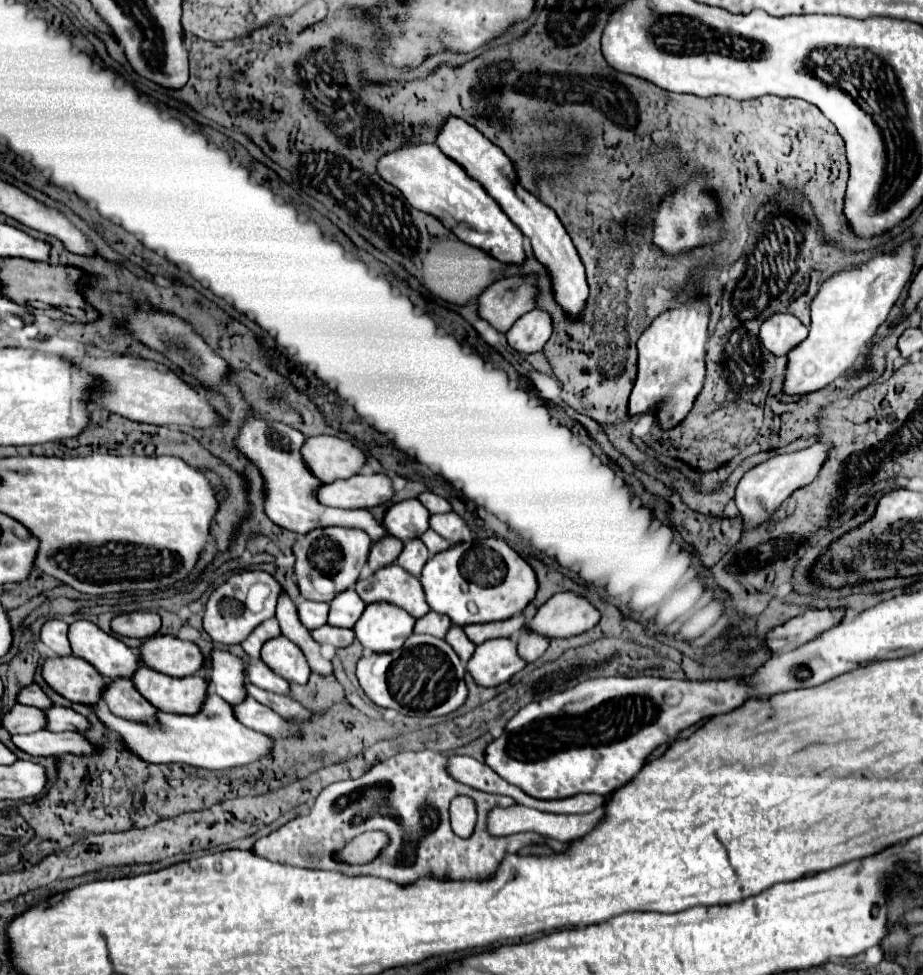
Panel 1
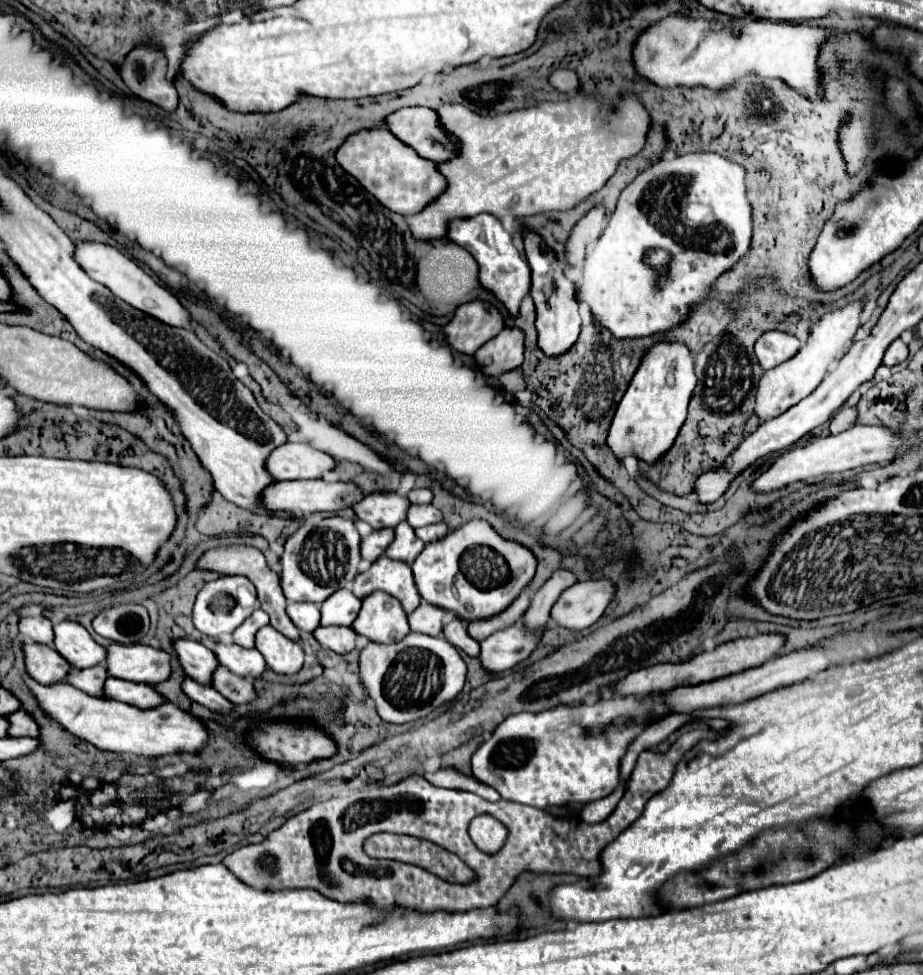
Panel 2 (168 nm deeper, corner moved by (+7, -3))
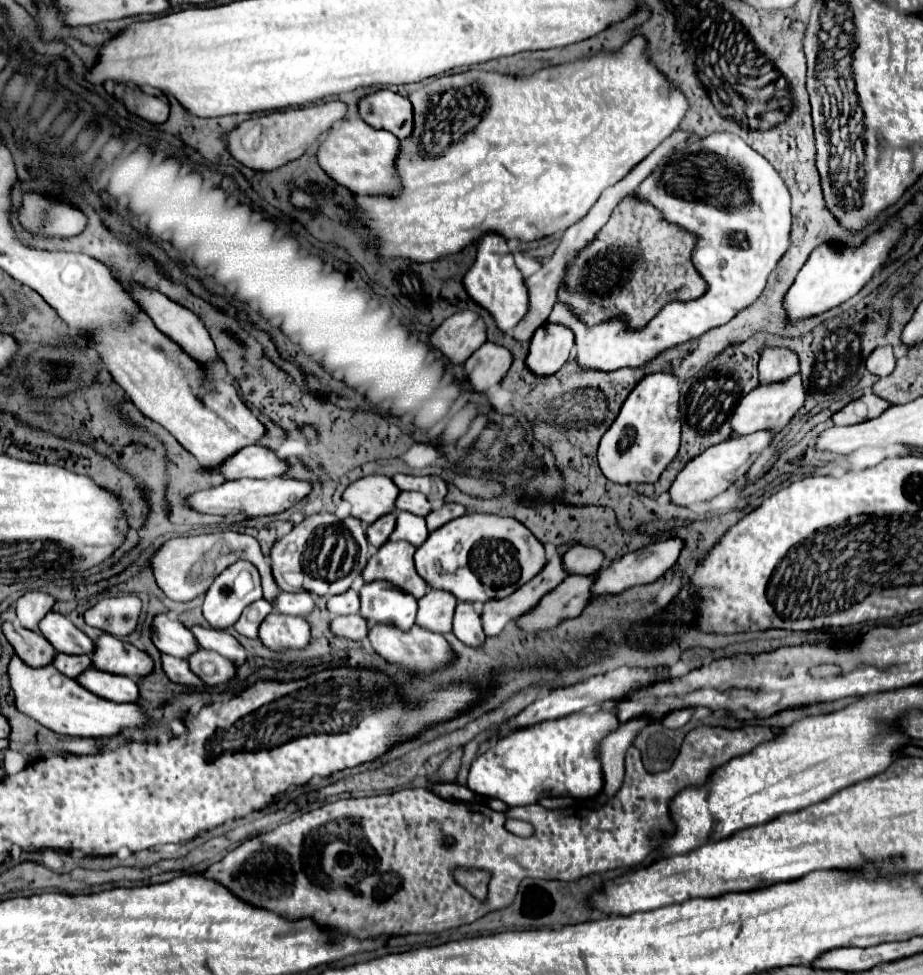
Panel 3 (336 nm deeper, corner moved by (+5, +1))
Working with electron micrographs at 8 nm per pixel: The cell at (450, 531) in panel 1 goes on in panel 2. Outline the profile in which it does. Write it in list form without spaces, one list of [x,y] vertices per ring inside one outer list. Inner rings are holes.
[[[411,505],[407,513],[407,521],[411,527],[423,527],[423,525],[443,521],[443,515],[433,505]]]

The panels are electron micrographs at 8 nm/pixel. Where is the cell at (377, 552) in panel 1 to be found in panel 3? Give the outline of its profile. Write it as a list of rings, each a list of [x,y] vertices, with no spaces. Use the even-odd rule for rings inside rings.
[[[395,515],[381,517],[373,525],[369,525],[369,529],[367,529],[367,541],[373,547],[381,547],[383,543],[387,543],[389,535],[393,533],[393,529],[395,529]]]

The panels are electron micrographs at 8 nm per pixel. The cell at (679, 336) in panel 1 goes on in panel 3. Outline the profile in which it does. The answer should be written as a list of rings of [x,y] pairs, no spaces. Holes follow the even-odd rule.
[[[651,373],[633,387],[617,419],[601,437],[599,467],[613,483],[655,483],[663,469],[679,451],[681,413],[679,413],[679,377],[671,373]]]

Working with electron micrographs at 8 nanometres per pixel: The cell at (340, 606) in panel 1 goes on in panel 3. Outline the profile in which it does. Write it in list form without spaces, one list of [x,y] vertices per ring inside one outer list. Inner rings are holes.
[[[349,589],[341,595],[329,597],[327,611],[331,615],[355,615],[355,613],[359,613],[359,593],[355,589]]]

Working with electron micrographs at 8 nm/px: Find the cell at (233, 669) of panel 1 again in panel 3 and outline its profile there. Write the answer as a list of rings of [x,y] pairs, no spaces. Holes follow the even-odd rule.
[[[161,613],[153,619],[151,639],[161,653],[173,655],[177,659],[189,659],[195,651],[199,651],[197,639],[175,615]]]

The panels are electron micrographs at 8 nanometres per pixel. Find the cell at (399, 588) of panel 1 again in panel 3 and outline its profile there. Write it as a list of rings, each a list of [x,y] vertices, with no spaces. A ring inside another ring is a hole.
[[[387,541],[367,563],[361,577],[363,581],[391,581],[405,593],[411,593],[415,599],[421,599],[427,593],[425,581],[415,573],[413,567],[415,547],[405,541],[393,543]]]

